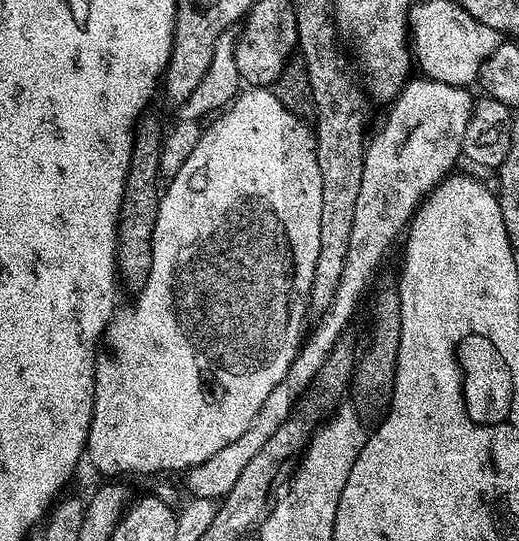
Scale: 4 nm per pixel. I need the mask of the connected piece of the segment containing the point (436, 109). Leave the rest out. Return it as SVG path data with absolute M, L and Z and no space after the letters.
M415 78L408 79L407 83L403 85L403 89L399 91L399 95L395 97L394 100L390 101L389 107L391 108L387 112L387 117L383 120L383 125L380 126L379 129L374 132L373 135L366 141L364 150L363 150L363 169L361 170L361 191L357 193L357 210L353 213L353 234L349 234L349 254L347 255L347 261L345 262L345 267L341 269L341 282L337 282L337 290L333 294L333 302L329 302L329 306L323 311L323 313L318 317L319 326L317 331L315 331L311 338L310 336L302 343L298 353L293 358L293 362L289 366L289 370L285 374L285 378L281 381L281 383L276 386L273 390L269 390L269 398L265 398L265 402L261 402L261 410L257 410L257 418L253 418L253 422L249 422L249 430L245 430L245 434L241 434L241 438L237 438L237 442L229 442L229 446L224 446L223 449L217 450L217 454L213 454L213 458L205 458L205 462L201 462L197 466L193 466L192 468L186 469L185 477L187 476L187 488L191 491L190 495L197 499L211 499L213 501L219 502L222 501L224 496L229 494L229 490L233 490L233 485L237 483L237 478L241 478L241 470L245 470L245 466L249 466L249 461L253 459L253 457L257 454L257 450L261 450L261 446L265 446L265 442L269 442L269 438L273 438L273 434L277 434L277 430L281 427L286 420L292 419L293 413L291 412L295 408L295 403L299 400L299 395L302 394L303 391L306 390L307 387L312 387L313 381L318 377L319 371L321 370L322 364L326 360L326 356L330 354L333 346L337 343L340 343L343 331L347 328L347 323L350 322L351 318L355 314L355 310L359 306L359 299L363 296L363 291L366 290L367 286L370 284L371 279L375 276L375 271L379 268L379 263L383 260L383 255L386 254L387 251L391 248L391 243L394 242L395 239L400 239L401 233L406 229L407 225L410 224L412 216L415 215L416 208L419 207L424 196L427 195L428 192L431 191L432 188L435 187L436 184L439 183L440 180L444 179L452 171L451 168L455 163L460 162L463 150L463 139L465 138L465 130L469 126L469 120L473 107L473 97L471 98L470 94L467 92L468 89L466 87L455 87L452 84L446 84L445 82L441 82L440 80L429 80L426 78L418 78L419 80L415 80Z

